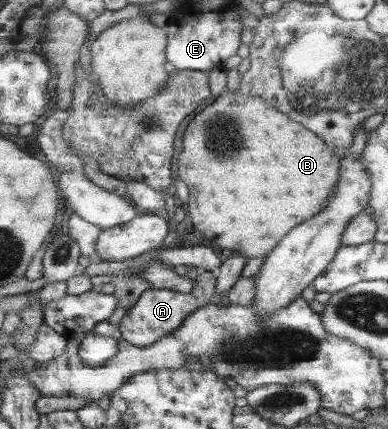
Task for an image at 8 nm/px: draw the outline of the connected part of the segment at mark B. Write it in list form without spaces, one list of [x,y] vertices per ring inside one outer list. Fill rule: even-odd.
[[[229,92],[227,96],[220,97],[212,107],[206,107],[198,115],[192,118],[184,130],[182,141],[185,141],[183,154],[178,157],[178,179],[183,181],[191,190],[191,200],[187,206],[189,218],[194,228],[197,228],[204,235],[204,241],[213,245],[218,250],[227,249],[233,253],[243,253],[248,258],[261,258],[273,253],[273,250],[293,231],[293,226],[299,226],[312,216],[320,214],[328,200],[332,198],[333,191],[336,191],[337,183],[341,182],[340,168],[341,160],[335,156],[335,151],[331,149],[326,140],[320,134],[311,132],[304,125],[292,120],[280,110],[275,110],[271,105],[267,105],[261,96],[248,95],[244,93],[235,94]]]

